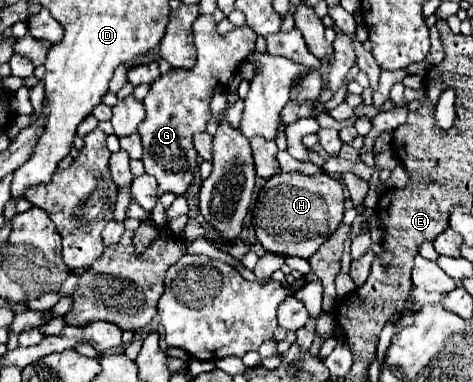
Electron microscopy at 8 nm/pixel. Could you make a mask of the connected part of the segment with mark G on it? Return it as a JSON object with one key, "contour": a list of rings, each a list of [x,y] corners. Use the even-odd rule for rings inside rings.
{"contour":[[[198,16],[194,26],[194,42],[198,50],[198,60],[188,70],[170,70],[160,76],[154,86],[150,86],[148,96],[144,98],[146,118],[140,122],[138,132],[144,144],[144,168],[146,174],[158,180],[158,192],[172,192],[176,196],[184,194],[194,180],[196,172],[196,150],[192,146],[192,134],[206,128],[210,114],[210,98],[214,92],[228,88],[228,78],[234,76],[240,62],[254,48],[256,32],[250,26],[236,28],[226,36],[216,32],[216,22],[212,16]]]}

